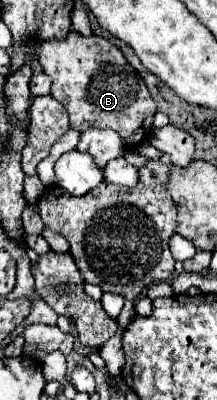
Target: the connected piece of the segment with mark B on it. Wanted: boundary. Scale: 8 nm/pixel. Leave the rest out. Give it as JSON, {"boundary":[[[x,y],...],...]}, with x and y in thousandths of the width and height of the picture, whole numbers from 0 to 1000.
{"boundary":[[[313,83],[304,98],[194,103],[166,138],[194,178],[240,193],[240,243],[276,253],[350,328],[424,318],[525,323],[590,373],[654,358],[700,328],[719,258],[636,178],[571,148],[562,128],[452,88]]]}

